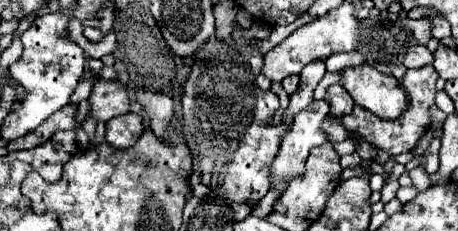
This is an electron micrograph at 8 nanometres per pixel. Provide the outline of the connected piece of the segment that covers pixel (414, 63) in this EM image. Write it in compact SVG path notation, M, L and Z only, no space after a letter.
M415 46L415 48L409 48L403 64L405 68L421 68L421 66L433 64L433 54L427 50L427 46Z

